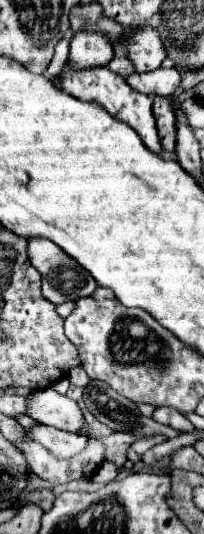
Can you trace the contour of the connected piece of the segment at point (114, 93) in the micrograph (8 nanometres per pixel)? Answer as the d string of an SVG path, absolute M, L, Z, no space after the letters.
M67 62L63 66L63 72L59 74L57 82L61 84L61 90L65 90L71 96L77 96L79 100L95 100L99 102L113 118L129 124L143 140L143 144L153 150L153 152L161 152L161 144L157 138L157 128L155 128L155 118L151 114L151 106L153 100L147 94L141 94L137 90L133 90L127 80L115 72L111 72L105 66L95 66L95 68L85 68L85 70L73 70L73 66Z

